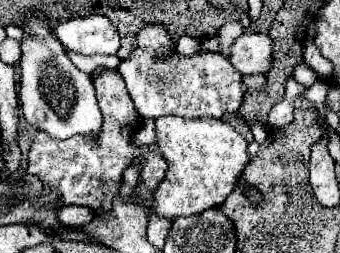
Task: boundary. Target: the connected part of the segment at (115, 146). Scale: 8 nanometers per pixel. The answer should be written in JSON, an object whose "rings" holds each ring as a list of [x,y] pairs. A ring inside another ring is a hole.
{"rings":[[[106,70],[100,76],[92,78],[96,88],[96,98],[104,116],[102,128],[98,132],[98,140],[90,140],[86,136],[72,136],[68,140],[52,140],[46,132],[36,132],[32,138],[32,146],[28,152],[28,174],[36,176],[42,184],[58,192],[56,208],[68,204],[88,206],[96,216],[104,216],[112,212],[112,198],[120,190],[122,174],[134,160],[140,164],[140,180],[136,186],[136,194],[132,202],[140,202],[146,208],[152,206],[152,192],[158,188],[160,180],[166,174],[166,162],[162,152],[154,146],[134,146],[130,140],[142,128],[142,118],[136,112],[132,98],[128,96],[124,78],[118,70]]]}

